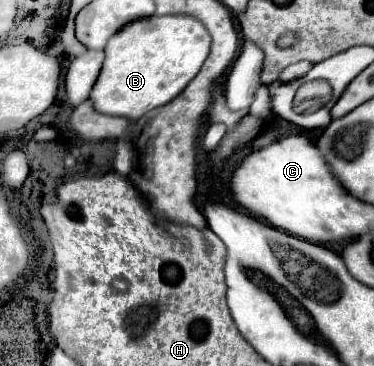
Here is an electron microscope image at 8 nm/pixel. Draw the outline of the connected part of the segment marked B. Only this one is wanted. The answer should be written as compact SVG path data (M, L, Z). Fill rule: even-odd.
M150 16L142 20L134 20L126 24L126 28L118 30L104 46L104 64L92 86L90 102L96 112L108 116L124 116L128 120L138 120L144 112L150 112L158 106L168 104L176 98L188 82L198 74L204 60L210 52L210 36L200 20L192 16Z

